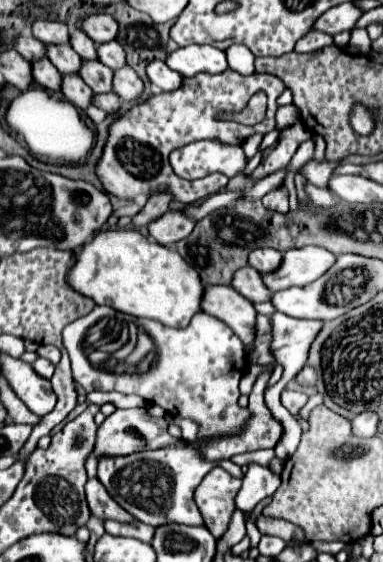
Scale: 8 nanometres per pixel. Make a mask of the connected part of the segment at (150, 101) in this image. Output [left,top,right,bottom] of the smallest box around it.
[96,69,284,203]

